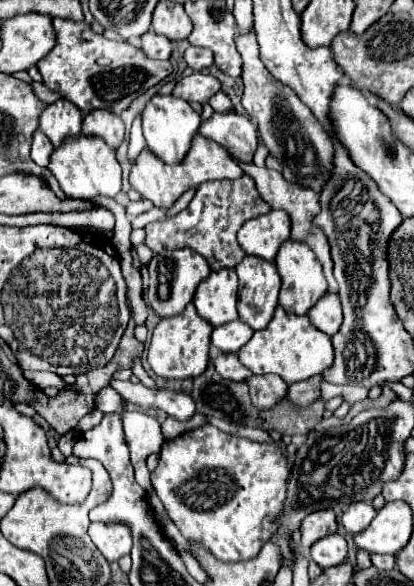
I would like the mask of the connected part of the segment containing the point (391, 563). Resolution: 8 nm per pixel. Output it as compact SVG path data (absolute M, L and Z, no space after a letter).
M371 553L371 561L377 569L393 569L395 567L395 557L393 555L379 555Z

